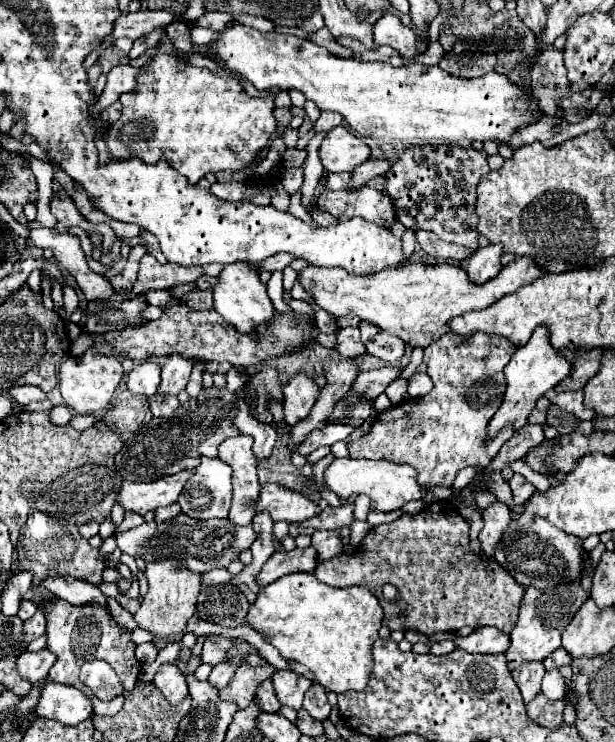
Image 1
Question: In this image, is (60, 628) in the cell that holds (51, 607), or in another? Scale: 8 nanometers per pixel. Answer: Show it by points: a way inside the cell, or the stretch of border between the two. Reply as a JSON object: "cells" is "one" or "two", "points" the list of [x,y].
{"cells":"one","points":[[54,618]]}

